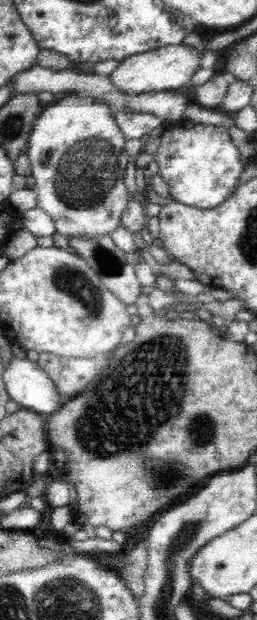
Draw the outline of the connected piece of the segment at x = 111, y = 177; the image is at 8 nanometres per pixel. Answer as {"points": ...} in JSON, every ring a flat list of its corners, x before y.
{"points":[[75,94,44,105,32,128,25,153,29,156,36,181,37,204,53,218,55,229,62,236,99,237,111,234,121,224,121,216,129,200,125,182,130,156,125,151,126,137,114,115,102,101]]}

